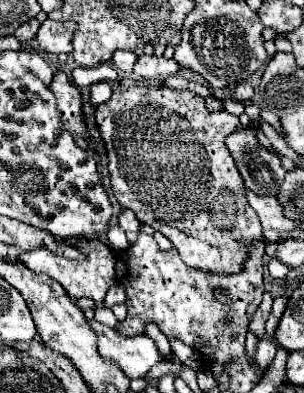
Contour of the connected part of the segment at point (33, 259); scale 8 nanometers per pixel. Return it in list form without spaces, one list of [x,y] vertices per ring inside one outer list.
[[[85,241],[85,243],[75,243],[77,249],[85,249],[85,253],[89,253],[89,261],[65,261],[63,257],[57,257],[53,253],[49,253],[49,249],[33,249],[29,253],[19,255],[19,261],[25,261],[25,265],[29,269],[33,269],[35,273],[45,273],[47,277],[51,277],[53,281],[61,283],[63,289],[73,297],[73,295],[83,295],[93,299],[95,309],[103,309],[103,301],[105,295],[109,291],[109,287],[116,281],[115,277],[115,251],[109,245],[103,245],[101,241]]]

